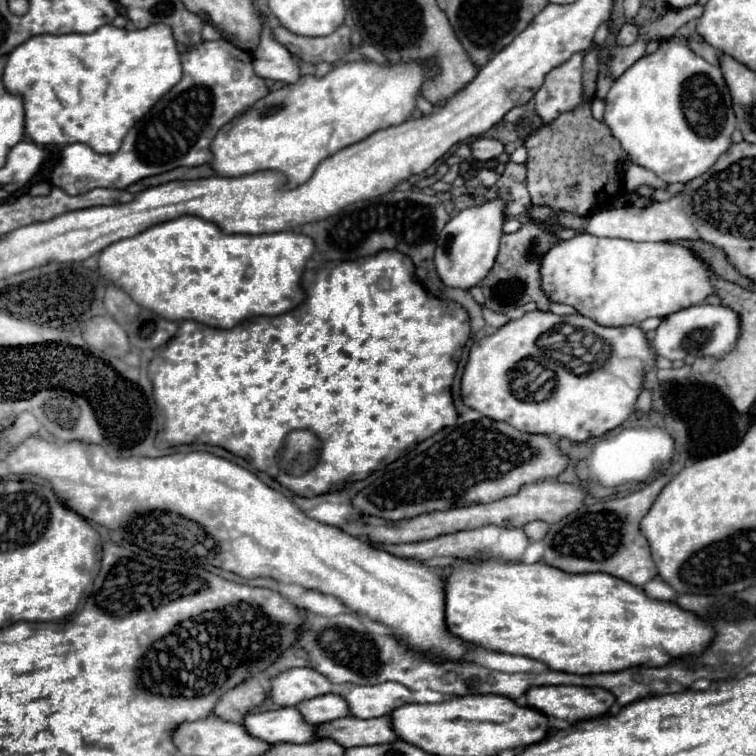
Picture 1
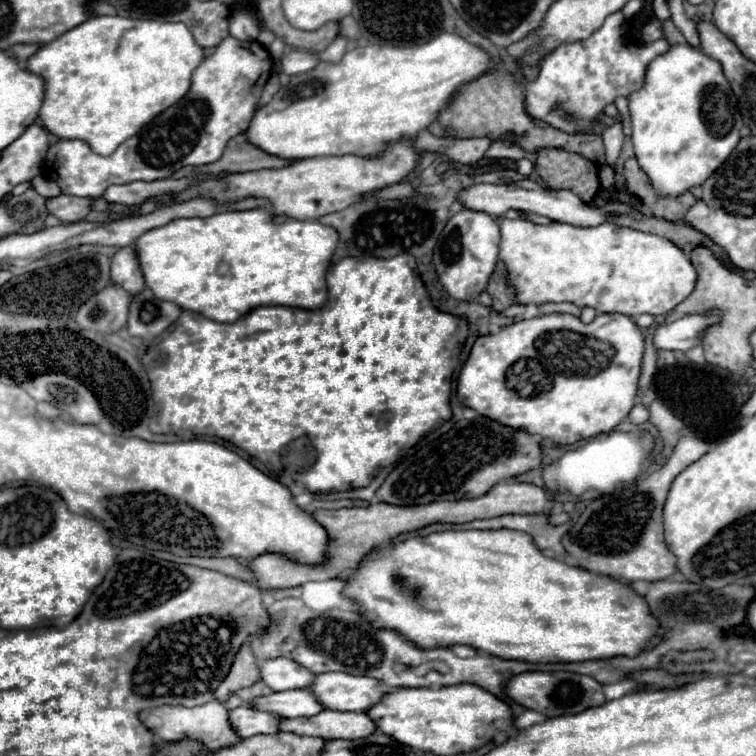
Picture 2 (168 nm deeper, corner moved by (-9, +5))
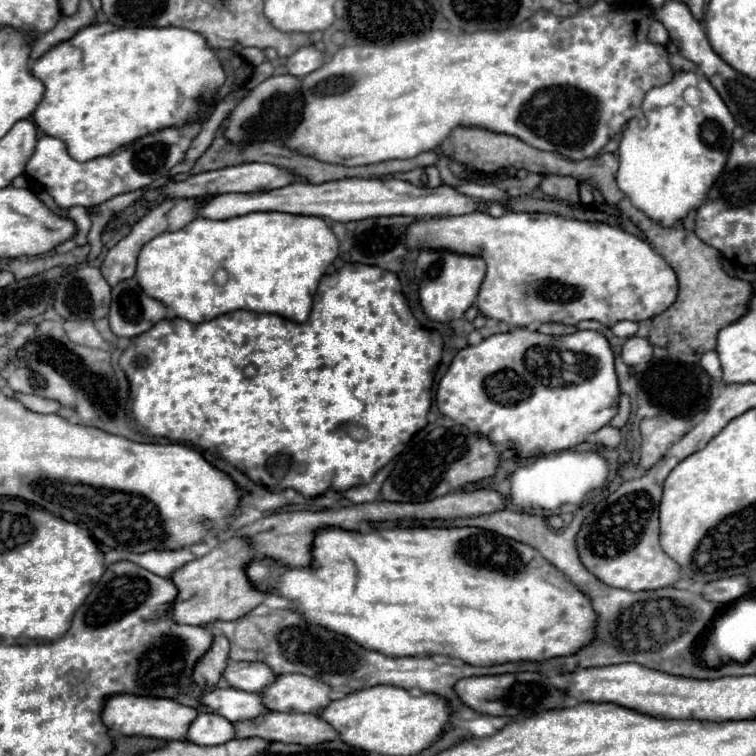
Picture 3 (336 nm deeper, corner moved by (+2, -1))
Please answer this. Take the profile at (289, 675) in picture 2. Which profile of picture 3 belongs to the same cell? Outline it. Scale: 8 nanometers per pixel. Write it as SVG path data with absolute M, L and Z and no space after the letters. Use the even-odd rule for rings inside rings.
M229 662L223 678L233 688L245 692L263 692L279 678L279 674L275 674L267 664L261 662L235 662L235 664Z

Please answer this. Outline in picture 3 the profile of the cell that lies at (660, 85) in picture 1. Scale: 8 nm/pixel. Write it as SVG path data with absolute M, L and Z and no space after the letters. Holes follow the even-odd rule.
M675 70L667 84L651 88L645 94L641 114L633 116L621 132L617 172L621 192L651 220L657 220L659 224L677 224L677 220L683 220L691 208L699 208L705 202L713 180L717 180L725 166L729 148L733 144L733 128L735 120L711 82L699 72Z

